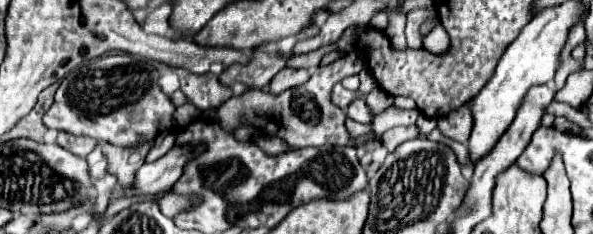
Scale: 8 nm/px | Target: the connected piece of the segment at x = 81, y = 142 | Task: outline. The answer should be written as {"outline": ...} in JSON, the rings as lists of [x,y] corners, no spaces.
{"outline":[[[78,137],[76,149],[70,149],[70,151],[76,153],[76,155],[80,155],[80,157],[86,157],[94,149],[94,145],[96,145],[94,139],[90,139],[90,137]]]}

